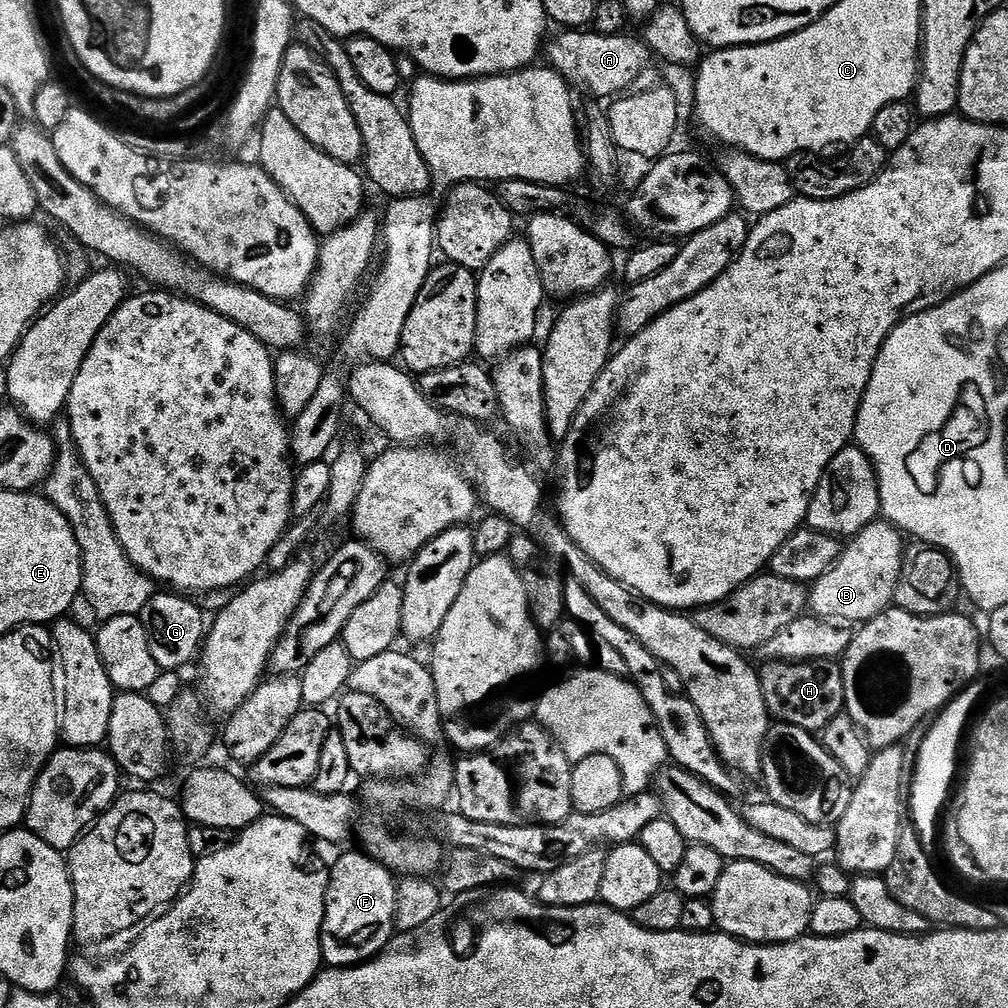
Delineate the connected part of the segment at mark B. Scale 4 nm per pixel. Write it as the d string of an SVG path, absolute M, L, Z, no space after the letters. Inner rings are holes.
M883 518L867 524L858 535L851 537L843 545L838 562L834 562L834 566L830 566L830 570L826 570L826 574L822 574L822 578L818 578L810 586L811 615L818 616L821 620L839 622L844 626L863 626L878 614L888 611L896 598L896 583L902 570L905 551L905 537L895 524Z

